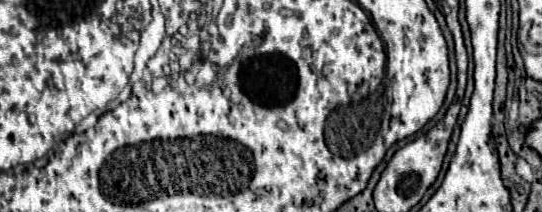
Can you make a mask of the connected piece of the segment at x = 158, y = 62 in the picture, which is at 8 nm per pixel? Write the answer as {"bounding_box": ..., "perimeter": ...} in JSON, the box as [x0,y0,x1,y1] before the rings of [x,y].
{"bounding_box":[145,52,171,80],"perimeter":[[[157,52],[156,55],[149,60],[145,72],[151,73],[152,80],[155,80],[156,78],[159,77],[164,77],[165,74],[163,71],[163,67],[164,65],[166,65],[167,62],[169,64],[171,62],[168,54],[166,54],[166,52],[164,53]]]}

